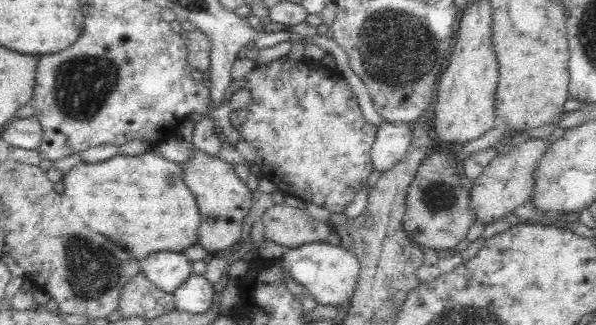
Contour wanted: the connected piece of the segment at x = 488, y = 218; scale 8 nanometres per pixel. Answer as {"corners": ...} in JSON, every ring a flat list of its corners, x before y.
{"corners":[[529,138,508,152,499,154,483,168,481,175,474,179,474,186,470,190,470,208,477,221,486,225,492,224,530,201,533,195,533,173,551,144,544,138]]}

